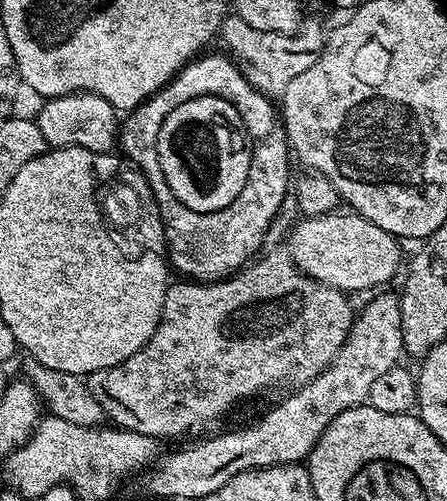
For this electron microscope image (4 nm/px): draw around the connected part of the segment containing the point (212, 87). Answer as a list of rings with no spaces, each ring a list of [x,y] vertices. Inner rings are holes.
[[[220,53],[220,55],[202,55],[195,58],[189,64],[185,66],[171,80],[164,88],[160,88],[153,94],[153,96],[148,98],[148,107],[144,107],[139,104],[140,111],[148,111],[146,115],[140,115],[134,125],[136,127],[142,127],[140,123],[144,123],[146,127],[158,127],[160,119],[166,119],[168,115],[180,107],[183,103],[188,103],[193,97],[220,97],[226,102],[232,103],[240,111],[240,115],[244,113],[273,113],[277,110],[277,106],[273,103],[271,98],[264,96],[262,92],[256,91],[248,79],[244,78],[244,75],[238,69],[238,65],[225,54]]]

